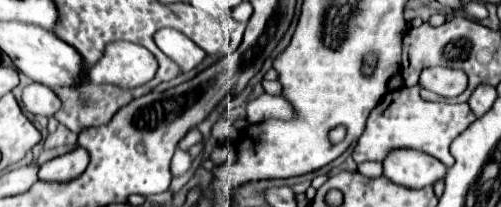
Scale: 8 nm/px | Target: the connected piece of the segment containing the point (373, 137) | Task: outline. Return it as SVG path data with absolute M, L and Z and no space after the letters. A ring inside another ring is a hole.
M398 88L388 92L388 100L378 102L378 106L370 112L366 130L358 138L356 148L352 152L352 158L356 164L362 164L366 160L378 160L382 162L392 150L398 148L412 148L426 152L434 158L438 158L448 168L454 164L454 158L450 154L452 140L466 130L476 116L472 114L468 104L448 104L448 102L426 102L420 98L418 88Z

